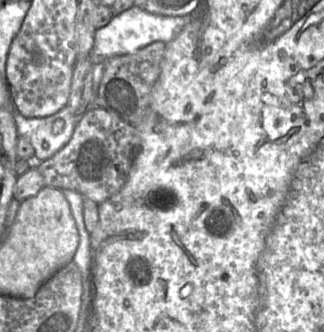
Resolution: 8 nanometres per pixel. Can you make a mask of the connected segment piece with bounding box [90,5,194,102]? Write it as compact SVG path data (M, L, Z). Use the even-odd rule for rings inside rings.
M133 5L130 9L113 16L109 24L107 24L105 27L96 29L94 36L94 45L90 53L90 60L92 62L92 68L93 68L93 79L92 79L93 102L94 102L94 96L97 94L98 86L103 77L105 65L111 58L134 53L139 49L156 41L163 42L165 44L169 43L183 30L183 28L192 20L193 17L194 15L186 15L186 16L156 15L143 10L136 5Z

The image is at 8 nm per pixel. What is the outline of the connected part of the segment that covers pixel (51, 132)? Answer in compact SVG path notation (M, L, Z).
M68 106L41 118L26 118L14 110L17 133L19 137L26 137L34 147L37 167L69 142L77 119Z

